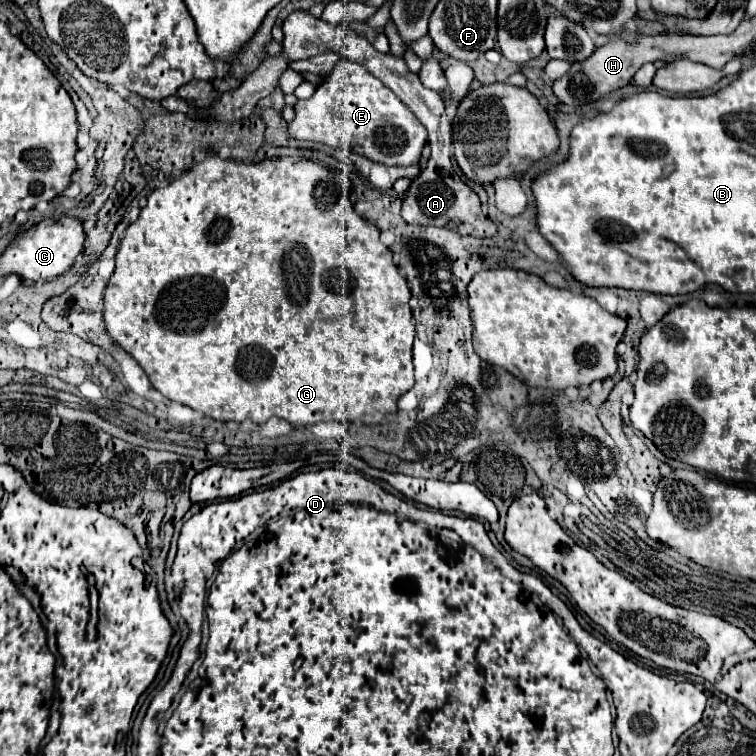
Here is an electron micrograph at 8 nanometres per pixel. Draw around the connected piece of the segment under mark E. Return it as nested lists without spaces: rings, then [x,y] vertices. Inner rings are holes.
[[[342,61],[330,79],[310,99],[298,101],[294,109],[296,117],[288,125],[288,133],[294,139],[348,149],[390,167],[416,165],[428,139],[426,127],[422,127],[414,113],[380,79],[374,79],[366,67],[350,61]]]

